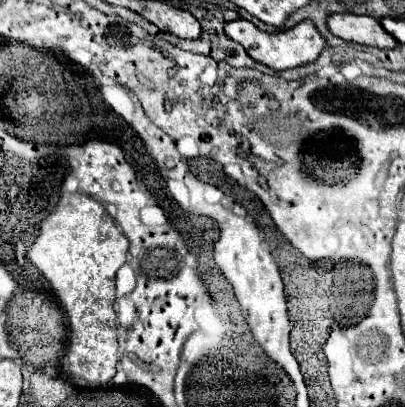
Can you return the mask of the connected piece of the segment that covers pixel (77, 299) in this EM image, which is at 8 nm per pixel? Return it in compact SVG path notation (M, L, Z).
M66 192L60 196L56 210L40 224L40 234L36 242L28 250L28 260L44 274L44 278L52 284L58 300L62 302L68 322L70 322L70 344L68 344L68 368L74 378L86 380L90 386L106 386L118 366L118 328L114 306L114 276L116 270L126 262L128 256L128 240L120 232L120 228L108 218L108 212L100 202L90 198L84 192Z

